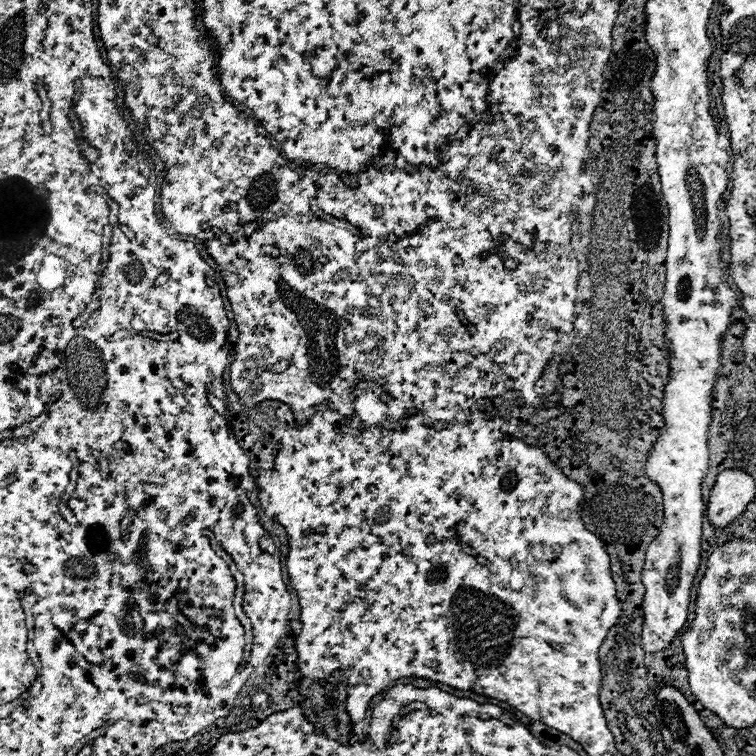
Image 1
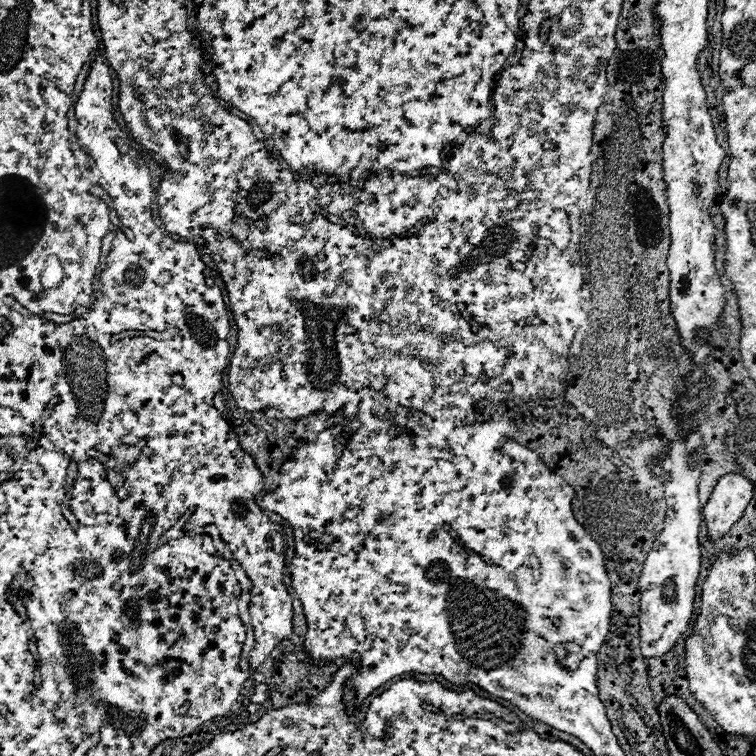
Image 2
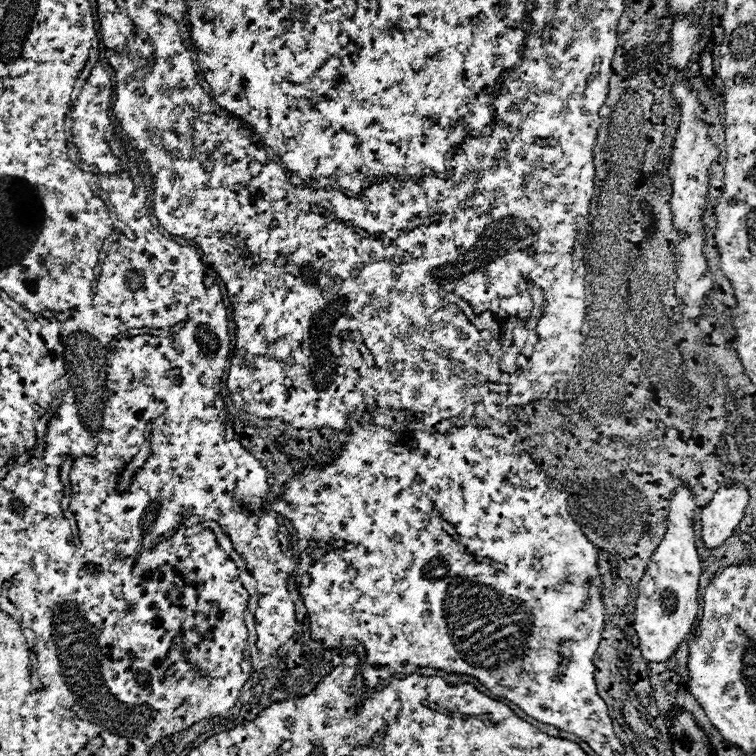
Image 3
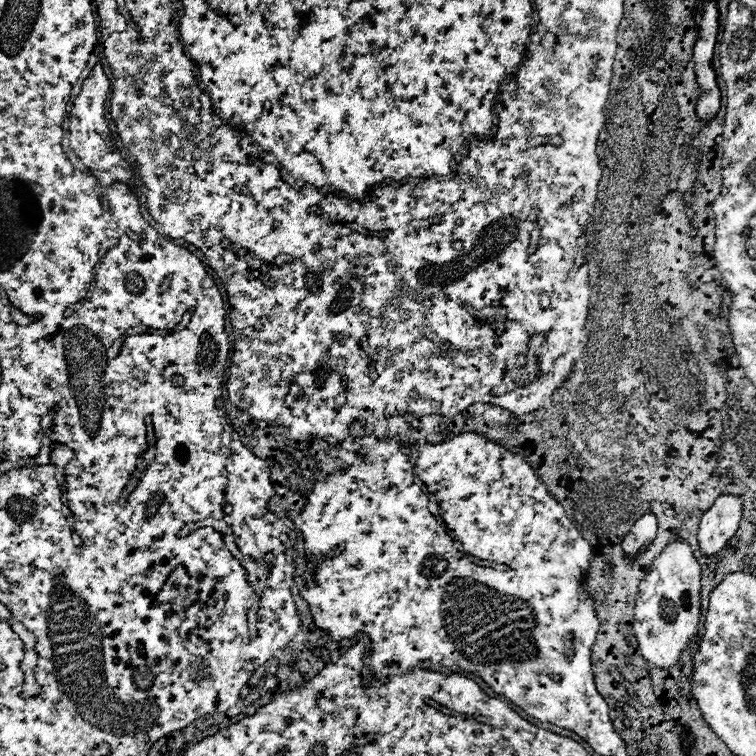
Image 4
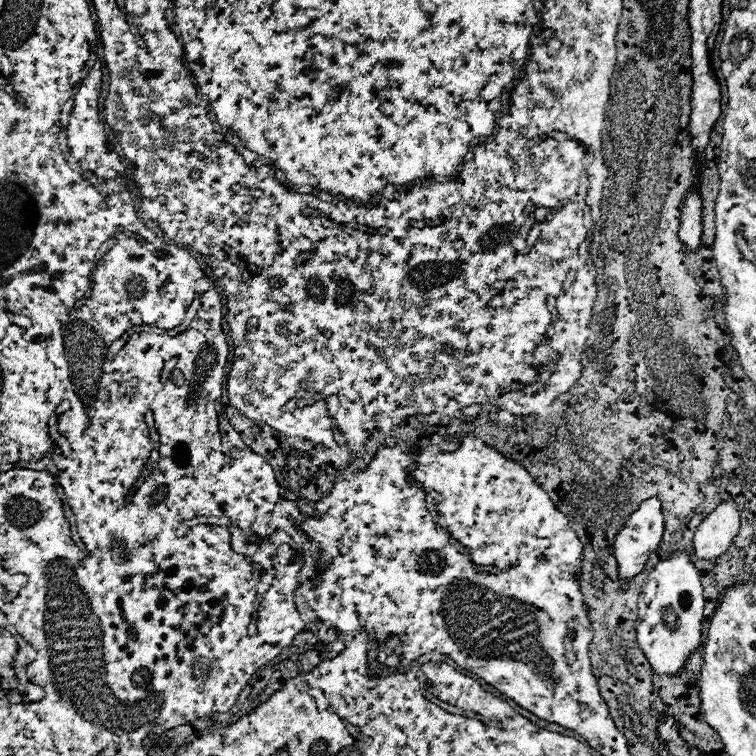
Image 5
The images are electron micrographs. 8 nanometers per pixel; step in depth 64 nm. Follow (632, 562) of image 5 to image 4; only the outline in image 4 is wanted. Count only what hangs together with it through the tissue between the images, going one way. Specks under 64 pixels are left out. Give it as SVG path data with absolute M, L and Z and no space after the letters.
M646 512L642 518L636 520L632 532L624 538L622 548L624 548L626 554L630 554L630 556L636 554L638 548L650 544L650 542L656 538L656 530L658 530L658 526L656 526L656 516L654 516L652 512Z

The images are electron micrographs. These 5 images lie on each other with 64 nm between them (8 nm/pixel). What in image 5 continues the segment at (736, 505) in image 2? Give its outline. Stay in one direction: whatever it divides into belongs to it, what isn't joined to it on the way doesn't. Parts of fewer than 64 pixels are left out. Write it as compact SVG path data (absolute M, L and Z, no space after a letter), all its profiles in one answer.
M720 502L694 532L694 554L702 560L718 558L728 550L740 528L740 512L736 502Z

